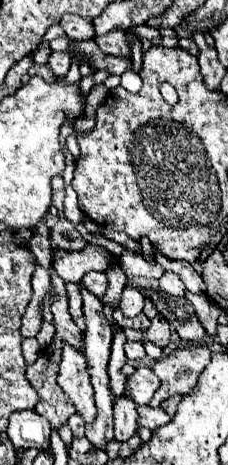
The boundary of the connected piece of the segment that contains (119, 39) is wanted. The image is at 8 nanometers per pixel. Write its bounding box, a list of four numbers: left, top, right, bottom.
[96,30,132,60]

